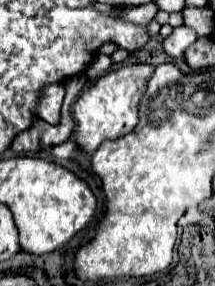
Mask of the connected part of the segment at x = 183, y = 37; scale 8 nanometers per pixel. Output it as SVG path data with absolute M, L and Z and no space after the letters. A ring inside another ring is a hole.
M177 27L177 29L173 29L173 33L169 35L169 37L165 37L163 39L163 49L165 49L165 53L167 55L171 55L173 59L183 59L183 55L185 55L185 49L193 43L197 39L197 35L195 35L195 31L191 31L189 27Z

